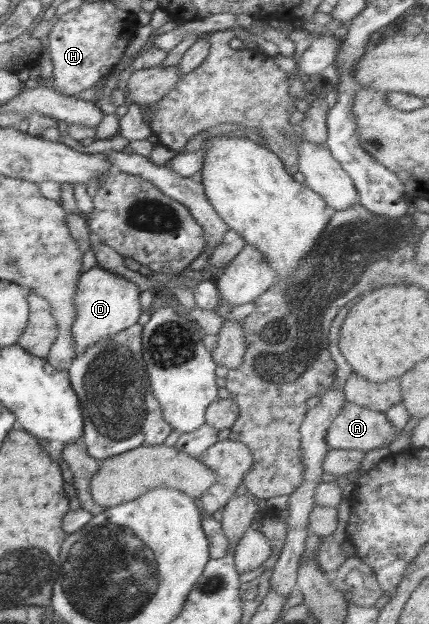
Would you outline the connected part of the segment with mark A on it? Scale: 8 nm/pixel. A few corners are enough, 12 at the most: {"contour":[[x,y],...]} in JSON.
{"contour":[[346,401],[325,437],[368,452],[400,436],[386,414]]}

